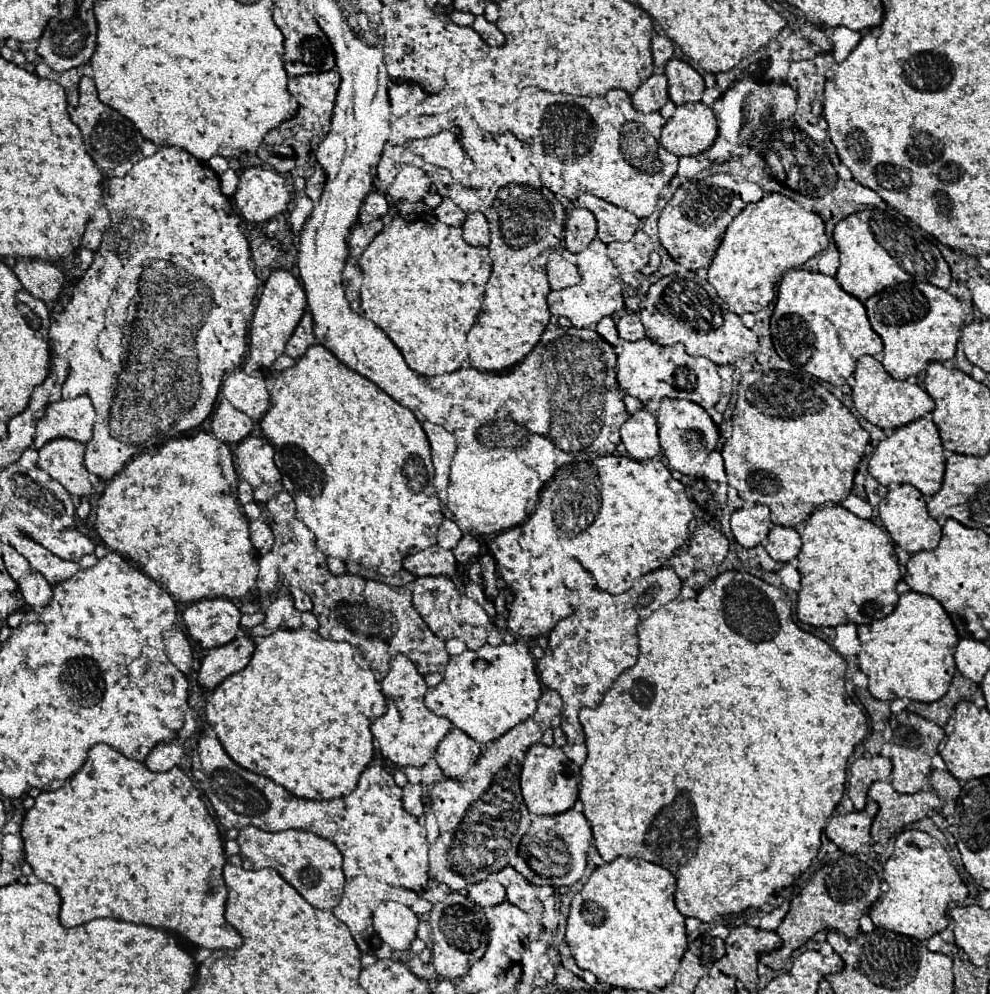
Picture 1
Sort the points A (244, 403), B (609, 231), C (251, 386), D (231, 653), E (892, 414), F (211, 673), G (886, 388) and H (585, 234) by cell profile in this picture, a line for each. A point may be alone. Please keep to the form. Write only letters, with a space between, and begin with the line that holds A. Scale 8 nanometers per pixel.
A C
B
D F
E G
H

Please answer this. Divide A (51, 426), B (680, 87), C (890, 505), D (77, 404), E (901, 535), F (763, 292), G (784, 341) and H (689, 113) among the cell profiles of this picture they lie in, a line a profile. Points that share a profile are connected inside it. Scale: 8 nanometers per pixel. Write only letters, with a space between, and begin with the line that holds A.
A D
B
C E
F
G
H

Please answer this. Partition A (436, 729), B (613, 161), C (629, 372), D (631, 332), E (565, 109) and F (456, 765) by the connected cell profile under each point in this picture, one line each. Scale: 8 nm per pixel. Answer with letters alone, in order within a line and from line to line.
A
B E
C
D
F

